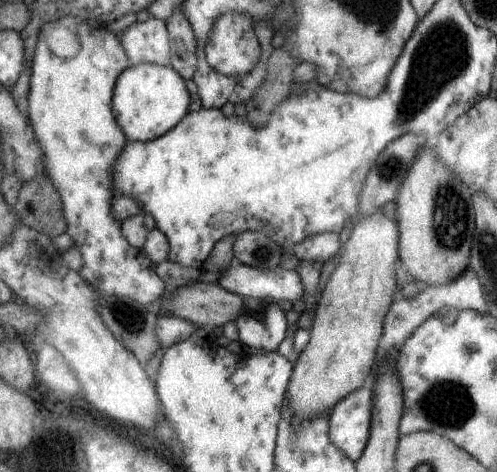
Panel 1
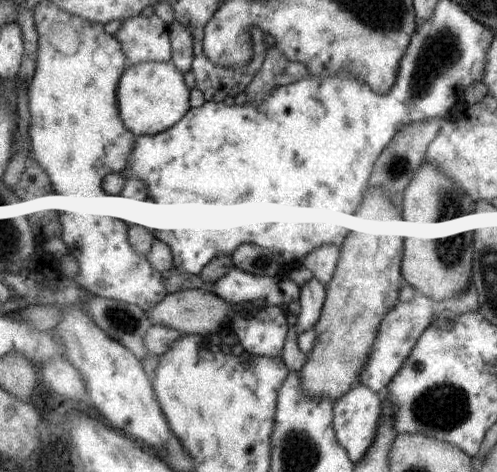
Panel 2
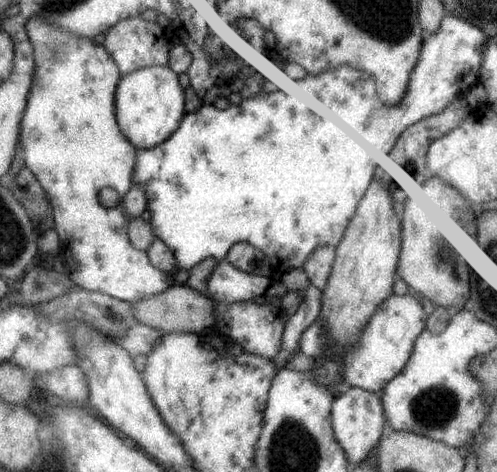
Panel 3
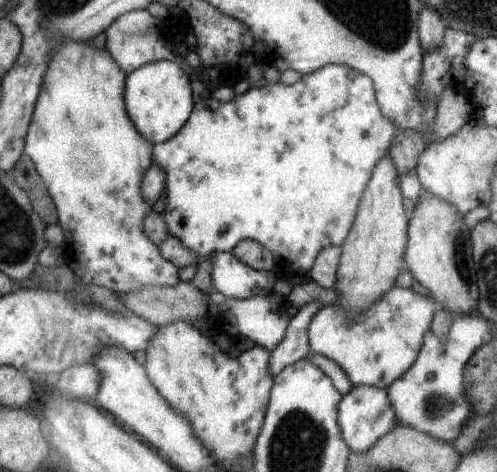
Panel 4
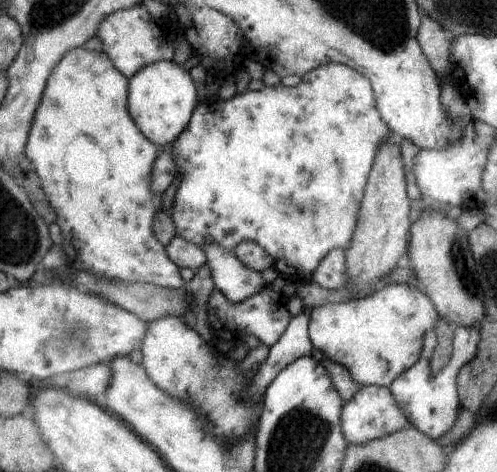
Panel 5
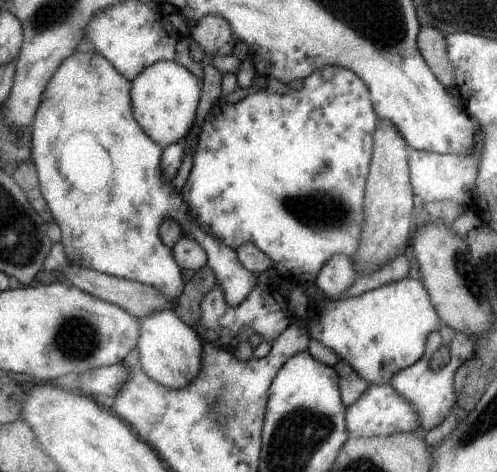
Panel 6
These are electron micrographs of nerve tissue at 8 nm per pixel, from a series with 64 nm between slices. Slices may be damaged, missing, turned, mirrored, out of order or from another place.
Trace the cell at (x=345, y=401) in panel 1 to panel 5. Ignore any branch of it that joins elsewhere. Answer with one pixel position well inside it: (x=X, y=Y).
(x=373, y=413)

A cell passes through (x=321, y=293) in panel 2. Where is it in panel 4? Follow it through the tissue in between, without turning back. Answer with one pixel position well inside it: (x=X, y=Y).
(x=296, y=347)

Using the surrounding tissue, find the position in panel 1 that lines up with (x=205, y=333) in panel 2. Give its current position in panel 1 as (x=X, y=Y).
(x=205, y=327)

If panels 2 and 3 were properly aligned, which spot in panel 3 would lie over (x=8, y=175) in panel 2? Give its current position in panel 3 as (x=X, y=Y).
(x=3, y=184)

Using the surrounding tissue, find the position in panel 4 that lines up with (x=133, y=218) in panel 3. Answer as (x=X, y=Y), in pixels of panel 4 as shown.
(x=139, y=212)

